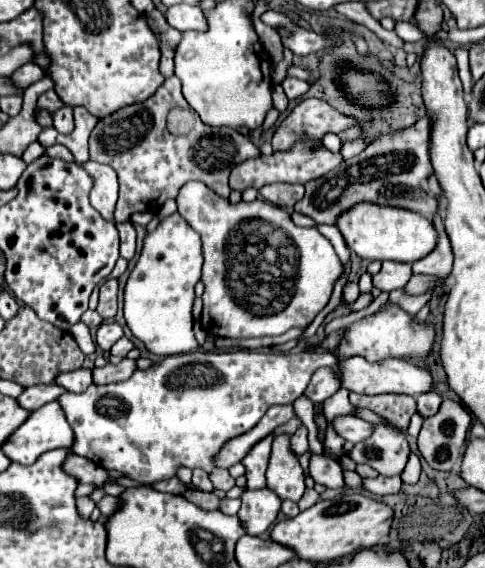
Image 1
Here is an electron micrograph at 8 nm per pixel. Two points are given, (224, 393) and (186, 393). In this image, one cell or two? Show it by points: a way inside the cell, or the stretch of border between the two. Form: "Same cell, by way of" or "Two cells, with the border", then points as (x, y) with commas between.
Same cell, by way of (205, 397)

